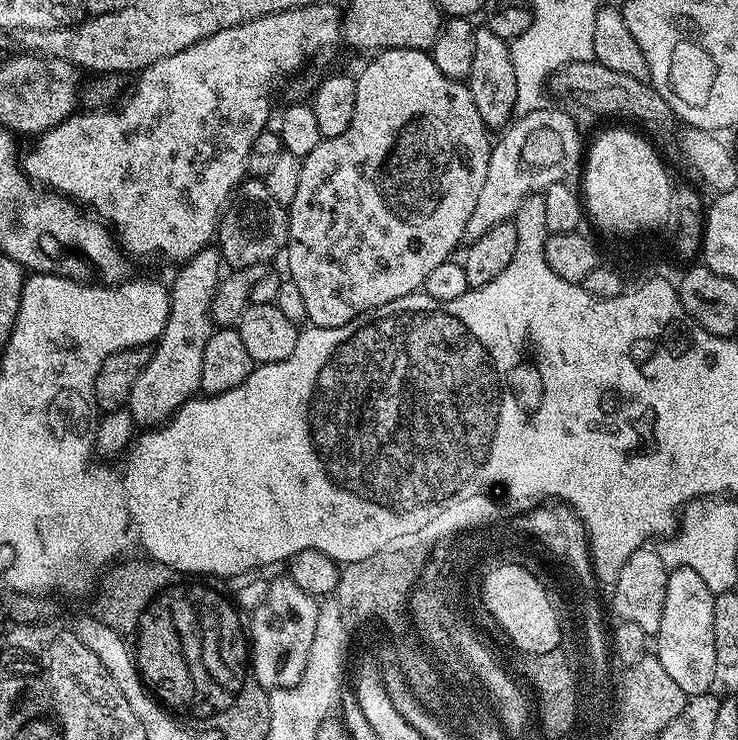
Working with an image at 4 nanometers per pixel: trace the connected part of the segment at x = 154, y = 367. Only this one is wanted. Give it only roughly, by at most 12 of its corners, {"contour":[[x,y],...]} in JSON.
{"contour":[[219,247],[179,265],[126,407],[159,426],[200,392]]}

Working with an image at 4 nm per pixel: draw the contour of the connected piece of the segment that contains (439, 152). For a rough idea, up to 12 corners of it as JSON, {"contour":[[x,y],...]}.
{"contour":[[418,48],[356,76],[302,157],[287,275],[307,323],[421,291],[494,140]]}

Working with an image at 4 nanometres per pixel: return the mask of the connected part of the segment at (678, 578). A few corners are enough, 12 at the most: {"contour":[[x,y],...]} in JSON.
{"contour":[[669,571],[654,655],[685,696],[713,691],[713,592]]}

